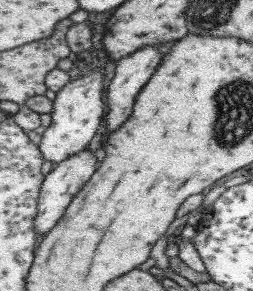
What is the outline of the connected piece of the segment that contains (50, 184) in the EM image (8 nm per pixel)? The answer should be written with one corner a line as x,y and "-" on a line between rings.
85,148
85,150
73,154
63,162
55,165
53,170
46,175
38,204
39,214
35,217
35,232
37,234
41,233
42,235
55,229
55,225
66,215
67,209
79,194
79,191
82,191
82,188
91,180
91,176
98,170
101,155
100,149
93,151
93,149

